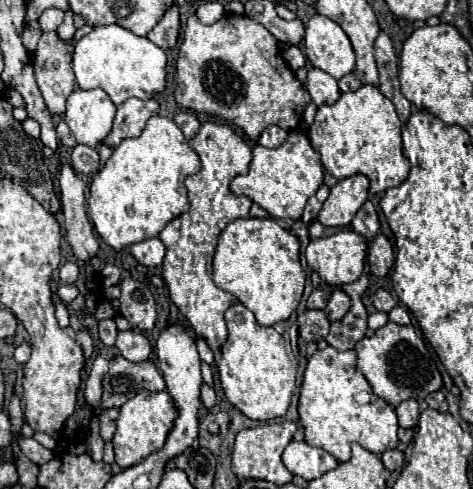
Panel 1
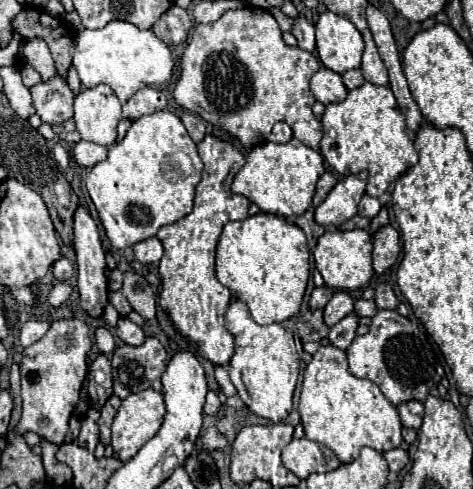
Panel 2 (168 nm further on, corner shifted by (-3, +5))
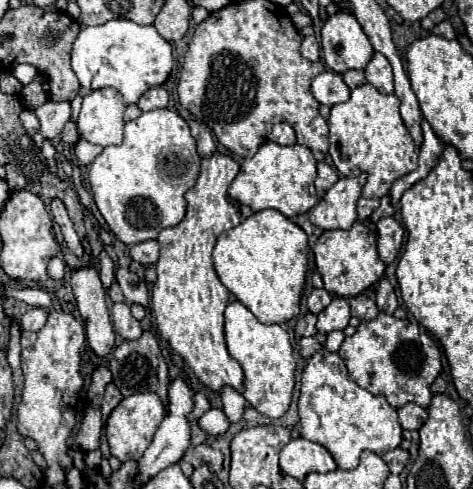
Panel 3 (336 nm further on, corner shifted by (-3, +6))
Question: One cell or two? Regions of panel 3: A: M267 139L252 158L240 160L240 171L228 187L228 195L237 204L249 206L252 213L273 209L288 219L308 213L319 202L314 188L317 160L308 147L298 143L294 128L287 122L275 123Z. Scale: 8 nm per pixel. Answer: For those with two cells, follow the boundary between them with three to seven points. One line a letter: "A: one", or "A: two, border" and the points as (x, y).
A: two, border (268, 140), (282, 145), (297, 143)

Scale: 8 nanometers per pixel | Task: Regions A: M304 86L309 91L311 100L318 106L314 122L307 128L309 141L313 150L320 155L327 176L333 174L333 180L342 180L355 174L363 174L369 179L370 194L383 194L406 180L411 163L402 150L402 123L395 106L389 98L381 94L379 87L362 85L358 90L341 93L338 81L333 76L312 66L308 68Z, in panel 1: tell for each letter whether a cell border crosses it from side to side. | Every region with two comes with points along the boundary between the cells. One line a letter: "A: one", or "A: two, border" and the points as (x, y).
A: two, border (342, 93), (333, 103), (324, 103), (318, 107)

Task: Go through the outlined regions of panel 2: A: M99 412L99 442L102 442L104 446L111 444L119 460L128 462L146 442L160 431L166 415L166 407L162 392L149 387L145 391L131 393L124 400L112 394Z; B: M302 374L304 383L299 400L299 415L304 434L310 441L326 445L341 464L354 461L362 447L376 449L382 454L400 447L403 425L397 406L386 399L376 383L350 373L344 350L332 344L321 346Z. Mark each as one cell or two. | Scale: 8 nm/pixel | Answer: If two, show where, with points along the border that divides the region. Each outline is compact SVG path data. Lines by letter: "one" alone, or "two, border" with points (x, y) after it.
A: two, border (121, 400), (110, 427), (111, 443)
B: one

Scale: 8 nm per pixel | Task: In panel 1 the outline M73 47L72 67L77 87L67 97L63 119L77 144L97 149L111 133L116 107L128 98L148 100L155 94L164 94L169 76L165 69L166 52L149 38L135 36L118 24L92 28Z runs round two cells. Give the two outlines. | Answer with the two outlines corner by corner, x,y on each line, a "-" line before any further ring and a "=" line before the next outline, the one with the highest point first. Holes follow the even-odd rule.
110,24
92,28
91,32
73,47
72,67
76,85
80,90
102,88
116,107
128,98
148,100
155,94
164,94
165,81
168,85
169,76
165,69
166,52
149,38
135,36
133,32
118,24
=
102,88
76,90
66,100
64,122
69,126
77,144
97,149
111,133
116,106

